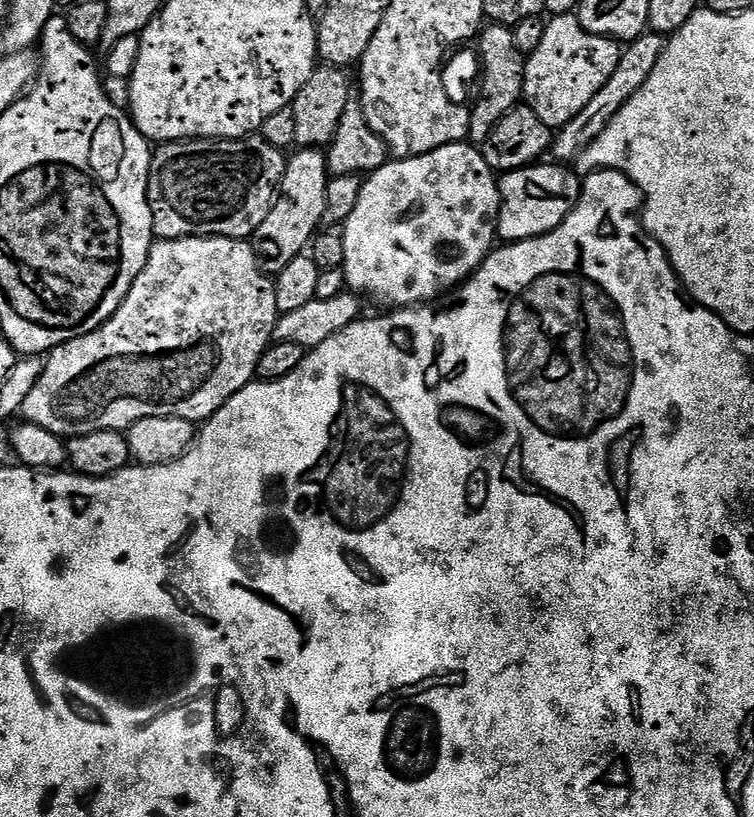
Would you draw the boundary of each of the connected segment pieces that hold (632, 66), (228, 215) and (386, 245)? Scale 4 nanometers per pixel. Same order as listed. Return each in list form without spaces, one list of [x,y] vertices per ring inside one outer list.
[[[645,34],[631,41],[621,51],[618,70],[614,70],[614,74],[610,74],[610,82],[606,82],[606,86],[602,86],[602,90],[598,90],[598,94],[594,94],[594,98],[590,98],[590,103],[586,105],[586,110],[582,110],[582,114],[575,116],[572,121],[555,133],[550,152],[557,161],[575,161],[588,149],[590,142],[594,142],[594,138],[598,138],[598,134],[602,134],[602,130],[606,130],[606,126],[612,121],[614,114],[618,114],[618,110],[622,110],[622,106],[626,106],[628,99],[640,89],[642,82],[646,82],[646,78],[650,78],[658,58],[664,52],[665,43],[665,37],[659,34]]]
[[[259,134],[237,140],[161,143],[153,151],[148,175],[153,237],[181,240],[187,236],[221,236],[248,240],[276,205],[285,163],[285,153],[270,146]]]
[[[461,142],[447,144],[438,150],[427,152],[421,156],[393,159],[364,180],[362,194],[358,194],[358,206],[354,206],[354,214],[350,214],[348,221],[343,224],[344,237],[346,238],[346,258],[343,266],[345,285],[361,297],[373,296],[378,303],[389,304],[387,307],[392,310],[411,308],[435,301],[439,297],[436,295],[440,291],[448,294],[459,288],[480,267],[480,263],[485,260],[488,253],[493,251],[498,240],[496,223],[499,217],[500,182],[497,173],[493,172],[491,166],[486,162],[483,151],[479,147],[468,142]]]

